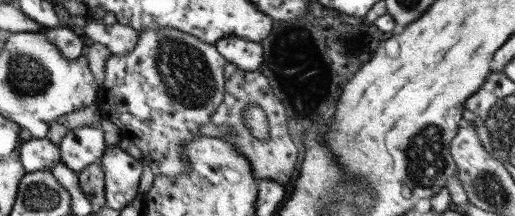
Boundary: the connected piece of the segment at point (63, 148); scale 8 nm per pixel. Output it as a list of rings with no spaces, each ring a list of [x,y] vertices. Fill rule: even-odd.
[[[94,125],[68,129],[57,147],[59,162],[77,173],[96,163],[106,149],[103,131]]]

